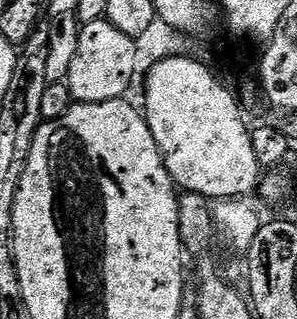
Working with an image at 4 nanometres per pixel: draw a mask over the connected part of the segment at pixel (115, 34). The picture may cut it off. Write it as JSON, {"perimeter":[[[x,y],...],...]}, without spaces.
{"perimeter":[[[105,18],[84,23],[79,32],[79,49],[75,60],[71,60],[67,79],[74,103],[124,99],[137,74],[137,46],[131,36],[119,32],[119,28]]]}

